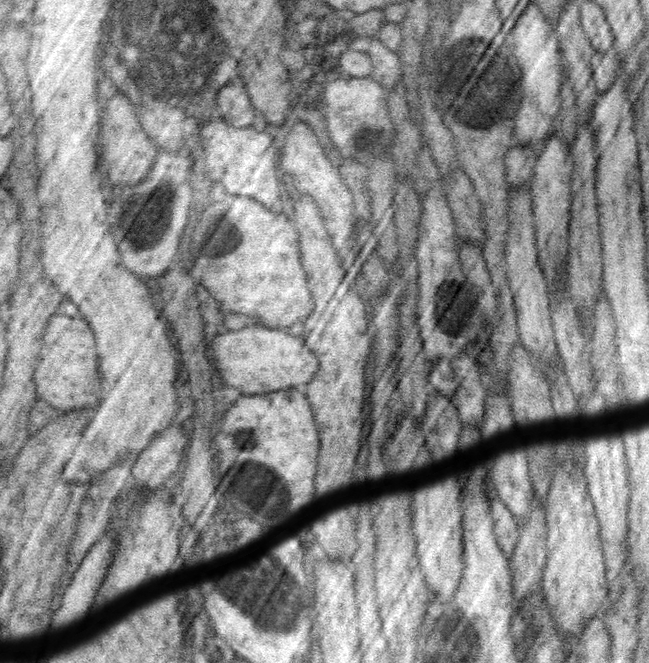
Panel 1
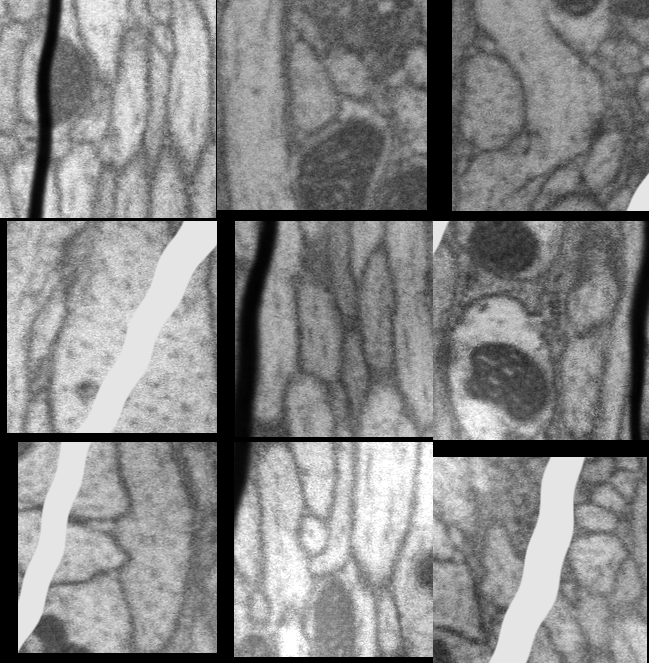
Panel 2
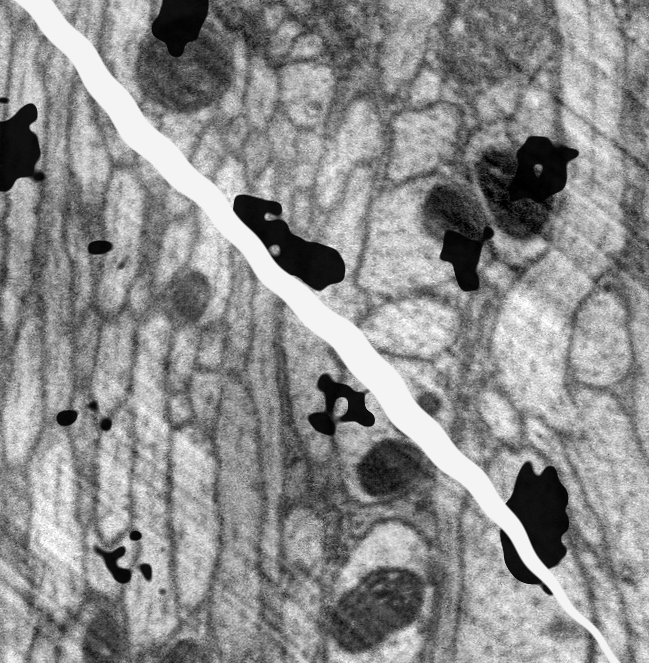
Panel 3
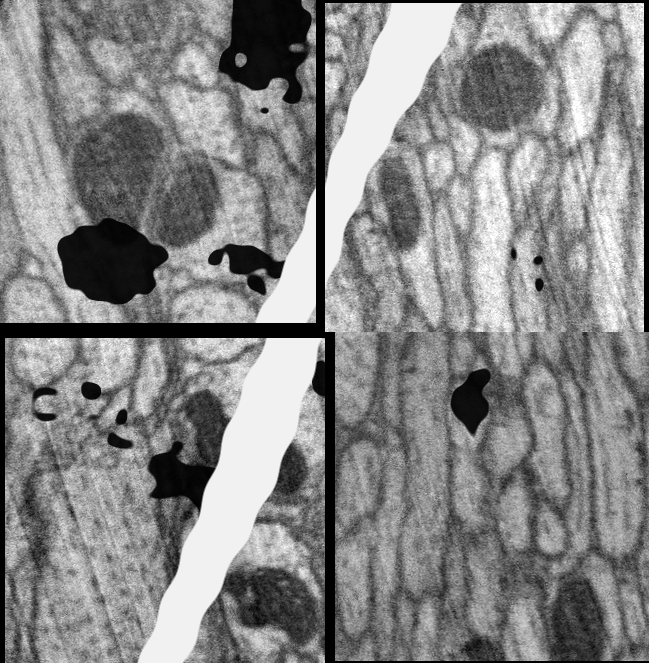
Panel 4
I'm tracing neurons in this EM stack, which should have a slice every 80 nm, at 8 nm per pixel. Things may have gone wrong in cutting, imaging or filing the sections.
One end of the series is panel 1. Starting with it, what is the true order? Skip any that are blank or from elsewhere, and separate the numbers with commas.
1, 3, 2, 4

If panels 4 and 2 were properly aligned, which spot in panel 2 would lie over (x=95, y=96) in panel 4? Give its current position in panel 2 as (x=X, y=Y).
(x=325, y=95)

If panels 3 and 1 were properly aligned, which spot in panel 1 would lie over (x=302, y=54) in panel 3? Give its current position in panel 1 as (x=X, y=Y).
(x=358, y=69)

